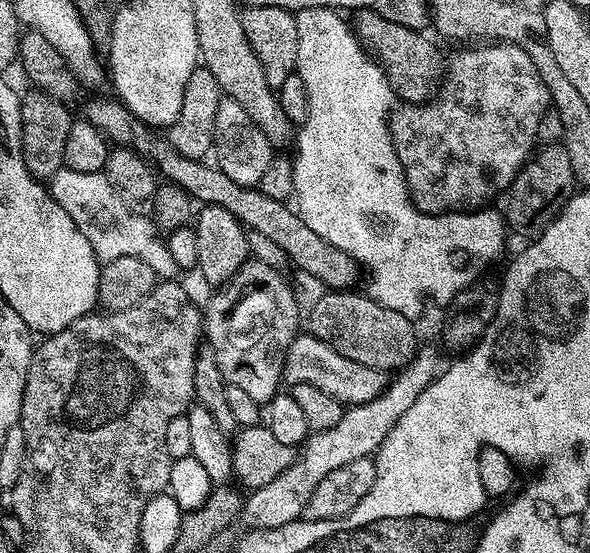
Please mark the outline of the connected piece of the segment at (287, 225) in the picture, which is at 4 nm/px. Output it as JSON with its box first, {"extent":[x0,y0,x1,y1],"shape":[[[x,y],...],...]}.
{"extent":[82,94,358,290],"shape":[[[104,94],[93,95],[96,96],[93,100],[85,102],[82,116],[83,119],[91,122],[113,145],[131,148],[141,158],[147,158],[153,169],[167,183],[182,186],[182,190],[186,190],[192,195],[193,201],[199,202],[201,205],[222,206],[222,210],[230,210],[230,214],[234,214],[234,218],[238,218],[247,229],[266,234],[266,238],[270,238],[278,245],[289,261],[293,260],[302,271],[317,276],[324,283],[325,289],[348,290],[355,285],[352,283],[356,280],[356,272],[358,273],[356,261],[348,257],[342,250],[330,246],[318,234],[314,234],[314,230],[310,230],[310,226],[306,226],[306,222],[302,222],[302,218],[285,201],[269,198],[260,192],[259,187],[243,188],[238,186],[238,182],[232,181],[227,174],[222,174],[222,170],[211,163],[180,156],[178,150],[174,150],[174,146],[170,146],[167,138],[157,134],[149,125],[142,123],[127,106],[120,103],[119,99],[111,98],[112,100],[110,100],[108,97],[100,95]]]}

